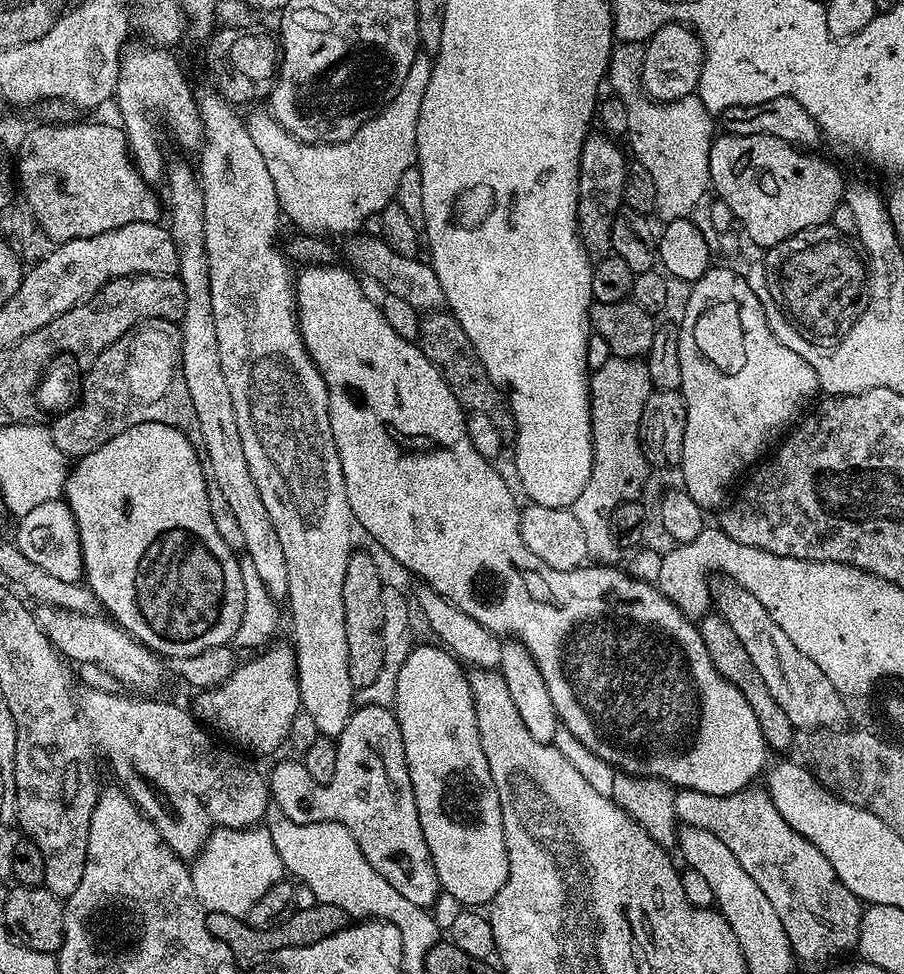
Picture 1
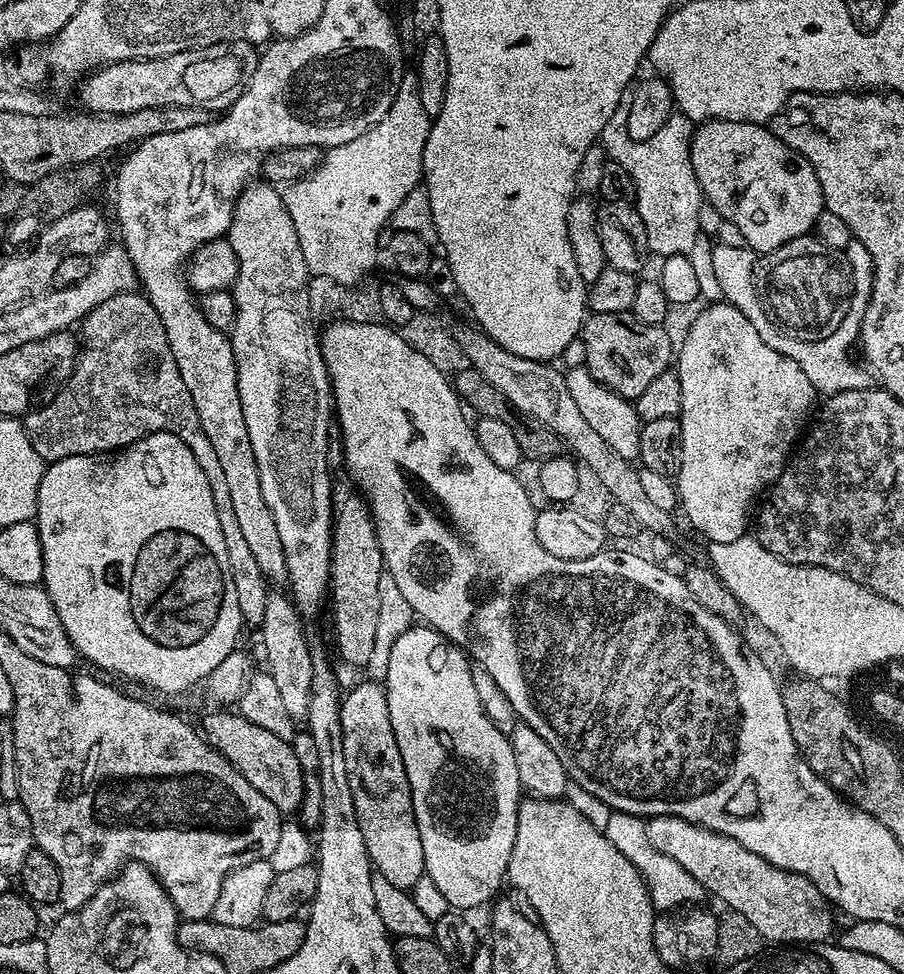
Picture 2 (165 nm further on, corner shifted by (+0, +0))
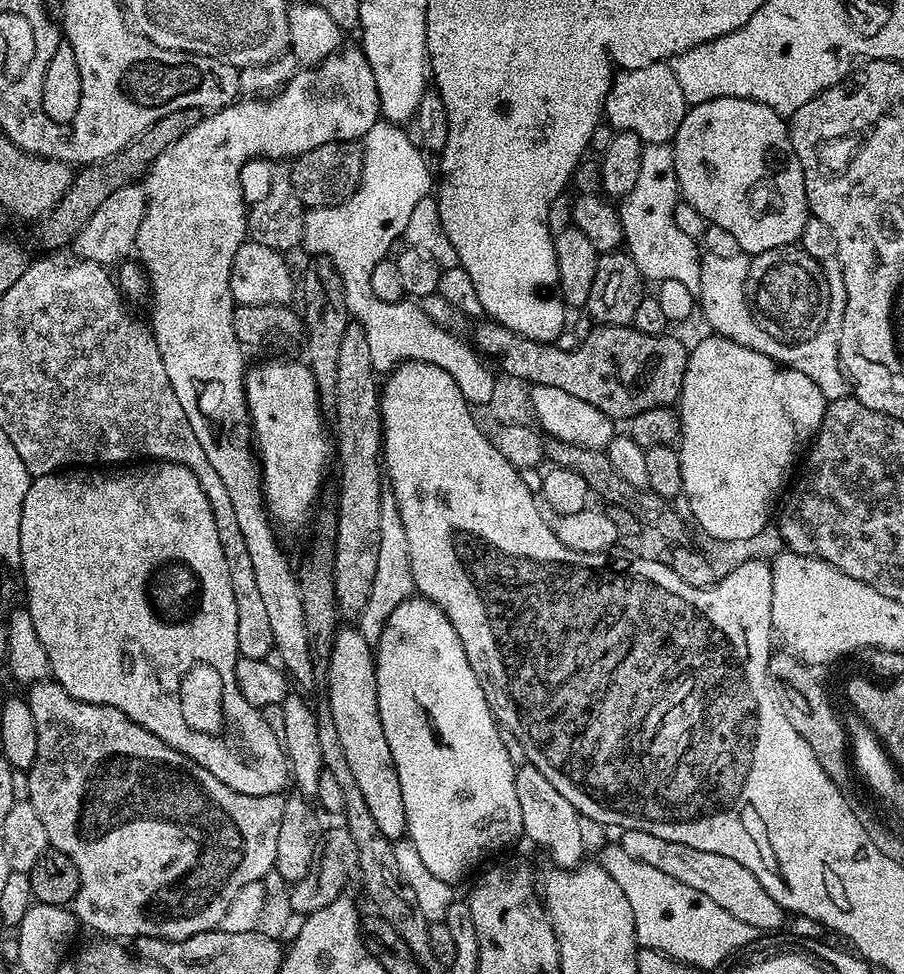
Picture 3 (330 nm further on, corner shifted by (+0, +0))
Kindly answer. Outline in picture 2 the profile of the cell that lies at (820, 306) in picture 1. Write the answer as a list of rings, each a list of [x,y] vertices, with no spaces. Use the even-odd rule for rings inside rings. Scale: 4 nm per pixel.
[[[815,234],[799,236],[778,246],[778,250],[763,253],[755,261],[752,274],[757,294],[768,315],[794,339],[821,340],[826,338],[834,334],[834,330],[838,330],[838,326],[846,318],[848,304],[852,301],[852,271],[848,269],[845,253],[839,248],[826,246]]]

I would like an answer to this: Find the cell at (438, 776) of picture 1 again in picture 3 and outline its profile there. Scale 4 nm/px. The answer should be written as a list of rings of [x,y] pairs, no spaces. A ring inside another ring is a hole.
[[[419,594],[402,602],[402,606],[398,606],[398,610],[394,610],[394,614],[390,614],[390,619],[386,621],[386,630],[382,630],[382,638],[374,645],[374,655],[376,685],[378,686],[378,714],[382,718],[382,730],[386,734],[386,742],[390,745],[390,754],[394,754],[394,766],[398,770],[398,782],[402,786],[402,806],[406,806],[406,822],[408,823],[407,839],[411,840],[414,850],[418,850],[423,864],[426,865],[426,870],[430,870],[434,878],[453,886],[459,885],[459,880],[467,872],[474,871],[475,873],[485,863],[483,860],[491,852],[514,843],[518,838],[521,839],[524,831],[522,809],[518,806],[518,790],[514,790],[517,765],[510,762],[510,754],[506,754],[506,746],[502,746],[498,721],[492,715],[490,706],[486,702],[486,694],[474,670],[470,670],[466,650],[462,650],[462,638],[458,638],[458,630],[454,630],[450,618],[446,618],[446,614],[438,605]]]

